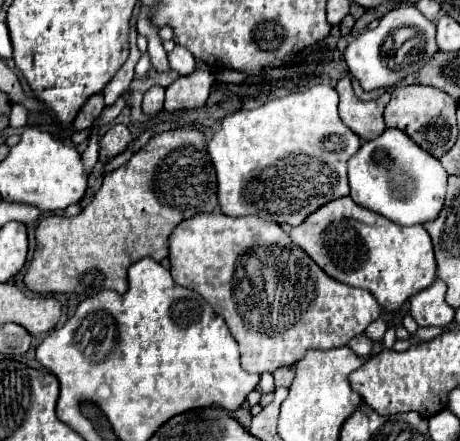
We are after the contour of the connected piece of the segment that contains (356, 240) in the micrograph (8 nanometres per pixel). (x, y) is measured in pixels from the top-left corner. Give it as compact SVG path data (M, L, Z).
M340 197L316 209L302 225L292 227L290 239L332 279L368 289L386 311L396 311L406 299L436 279L430 235L422 225L400 227L382 215Z

